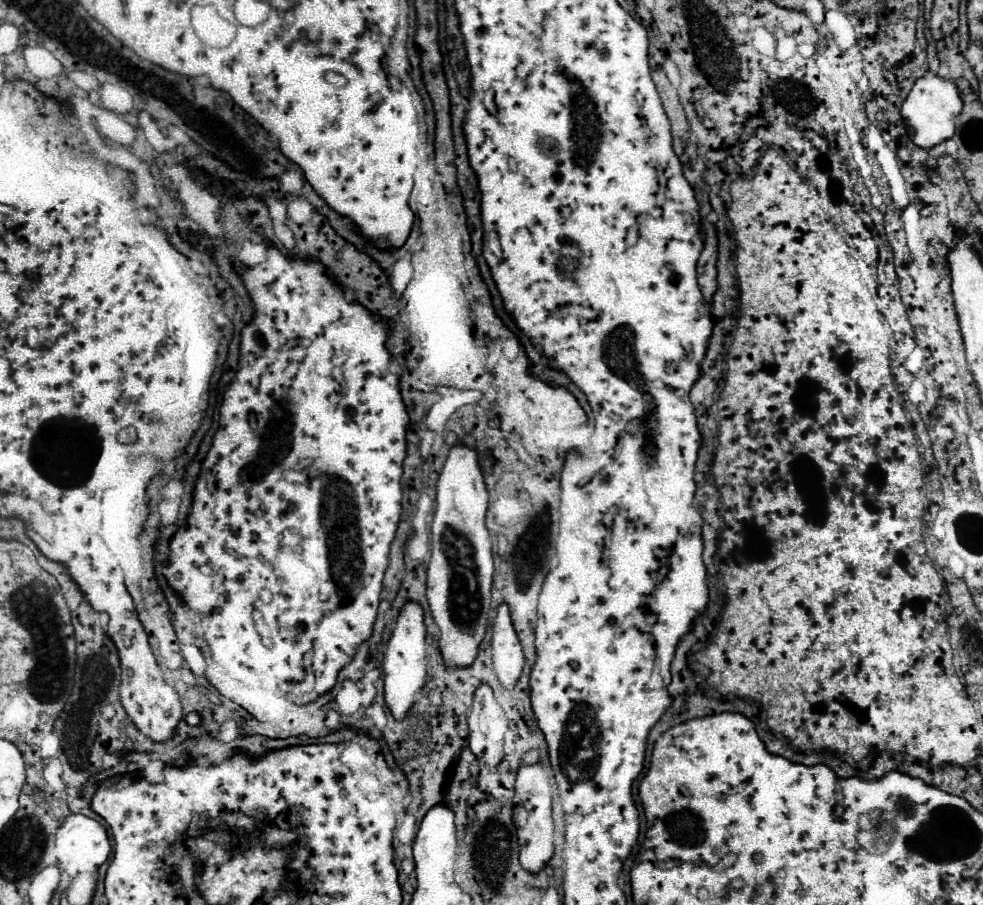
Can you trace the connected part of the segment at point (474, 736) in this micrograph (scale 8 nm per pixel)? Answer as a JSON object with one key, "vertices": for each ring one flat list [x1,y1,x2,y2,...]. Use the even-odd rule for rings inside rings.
{"vertices":[[480,685,474,695,468,727,470,751,476,759,490,767,498,767,504,759,504,733,508,731,508,721,488,685]]}

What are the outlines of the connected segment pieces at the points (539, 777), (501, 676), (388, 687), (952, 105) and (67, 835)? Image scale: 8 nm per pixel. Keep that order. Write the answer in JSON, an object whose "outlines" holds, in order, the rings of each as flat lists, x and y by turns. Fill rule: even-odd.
{"outlines":[[[536,765,522,767,518,777,516,777,516,797,514,803,524,807,528,811,528,823,526,827,518,829,518,845,520,845,520,865,530,871,538,873,542,867,548,865,550,857,554,855,554,825,552,825,552,807,550,807,550,783,548,777,542,773,544,769],[528,775,528,777,526,777]],[[508,605,498,607,498,615,496,615,492,631,494,631,494,635,492,635,492,663,494,663,496,677,502,687,512,689,522,675,524,653,520,647,520,639,512,627]],[[406,603,384,655,384,701,396,721,402,721,414,705,414,695,426,685,426,627,420,605]],[[928,73,914,83,912,91,908,93,908,97,900,109,900,115,908,127,908,133,910,133,910,139,914,141,914,145,918,145,922,149,930,149,954,135,954,129,956,129,954,117,960,111,962,111,962,99,960,99,958,87,948,79]],[[80,813,68,815,64,819,64,823,56,831,56,857,58,857,58,867,62,871,66,871,70,877,76,877,76,875,84,873,84,871,96,875,98,873,98,867,102,863,106,863,110,851,112,851,112,847,110,847,110,839,108,839,106,827,100,821,92,819,92,817,86,817,86,815,80,815]]]}

